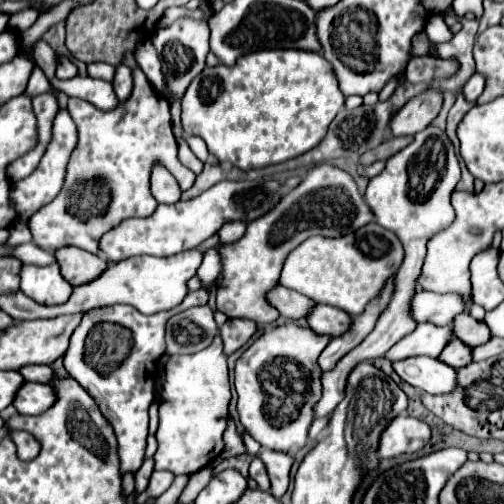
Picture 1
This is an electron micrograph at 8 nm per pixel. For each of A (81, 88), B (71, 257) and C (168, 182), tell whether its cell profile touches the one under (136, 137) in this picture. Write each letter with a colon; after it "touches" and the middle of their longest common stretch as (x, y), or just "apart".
A: touches (94, 104)
B: touches (77, 248)
C: touches (170, 173)

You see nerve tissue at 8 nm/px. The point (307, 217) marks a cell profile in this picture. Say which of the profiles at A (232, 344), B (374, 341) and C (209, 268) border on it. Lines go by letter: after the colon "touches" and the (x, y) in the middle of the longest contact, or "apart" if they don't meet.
A: touches (245, 318)
B: touches (368, 207)
C: touches (221, 261)

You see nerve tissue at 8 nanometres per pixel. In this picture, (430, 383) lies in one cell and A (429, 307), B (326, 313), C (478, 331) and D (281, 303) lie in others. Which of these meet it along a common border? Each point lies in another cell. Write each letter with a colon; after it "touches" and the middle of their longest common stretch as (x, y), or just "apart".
A: apart
B: apart
C: apart
D: apart

